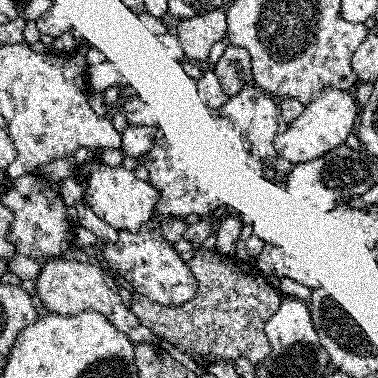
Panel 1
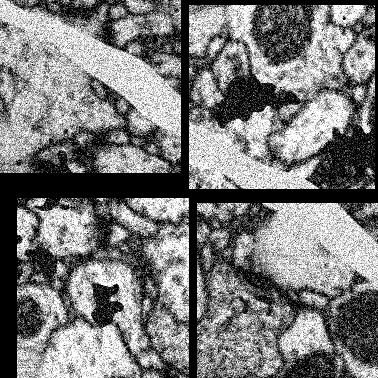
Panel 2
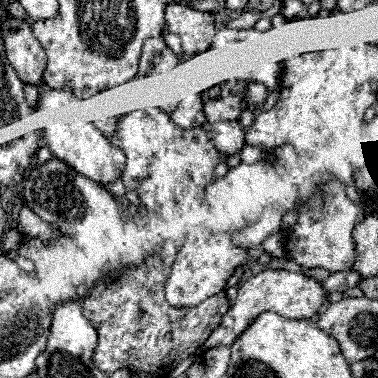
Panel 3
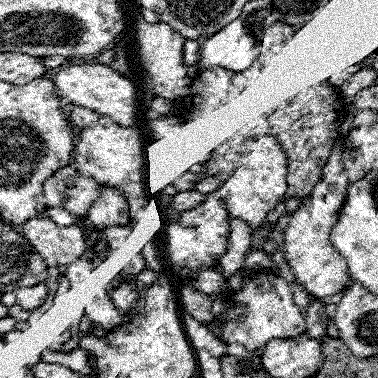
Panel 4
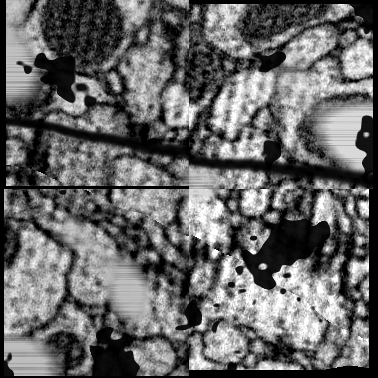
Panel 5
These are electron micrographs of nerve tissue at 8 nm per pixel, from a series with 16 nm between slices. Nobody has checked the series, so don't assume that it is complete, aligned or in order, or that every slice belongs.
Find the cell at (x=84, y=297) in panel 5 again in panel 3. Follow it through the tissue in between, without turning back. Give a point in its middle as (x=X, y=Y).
(x=289, y=294)

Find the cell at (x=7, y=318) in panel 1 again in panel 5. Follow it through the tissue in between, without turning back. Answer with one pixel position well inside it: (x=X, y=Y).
(x=69, y=342)

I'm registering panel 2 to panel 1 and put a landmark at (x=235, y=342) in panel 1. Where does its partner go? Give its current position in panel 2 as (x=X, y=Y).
(x=244, y=361)

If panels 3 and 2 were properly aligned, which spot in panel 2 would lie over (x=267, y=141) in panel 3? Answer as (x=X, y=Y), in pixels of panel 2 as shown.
(x=102, y=128)

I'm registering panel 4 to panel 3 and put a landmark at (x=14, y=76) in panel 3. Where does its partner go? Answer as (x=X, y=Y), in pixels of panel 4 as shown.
(x=30, y=52)

